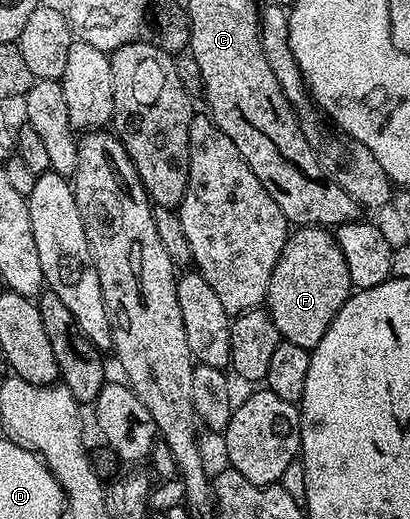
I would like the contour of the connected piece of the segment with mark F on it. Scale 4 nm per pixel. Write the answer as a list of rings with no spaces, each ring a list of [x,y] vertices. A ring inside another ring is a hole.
[[[300,226],[289,231],[280,252],[280,260],[276,260],[276,268],[272,268],[264,306],[285,341],[300,344],[300,348],[311,351],[316,344],[320,344],[336,312],[340,312],[351,293],[348,264],[344,264],[344,252],[340,252],[340,244],[334,239],[333,233],[324,226]]]

